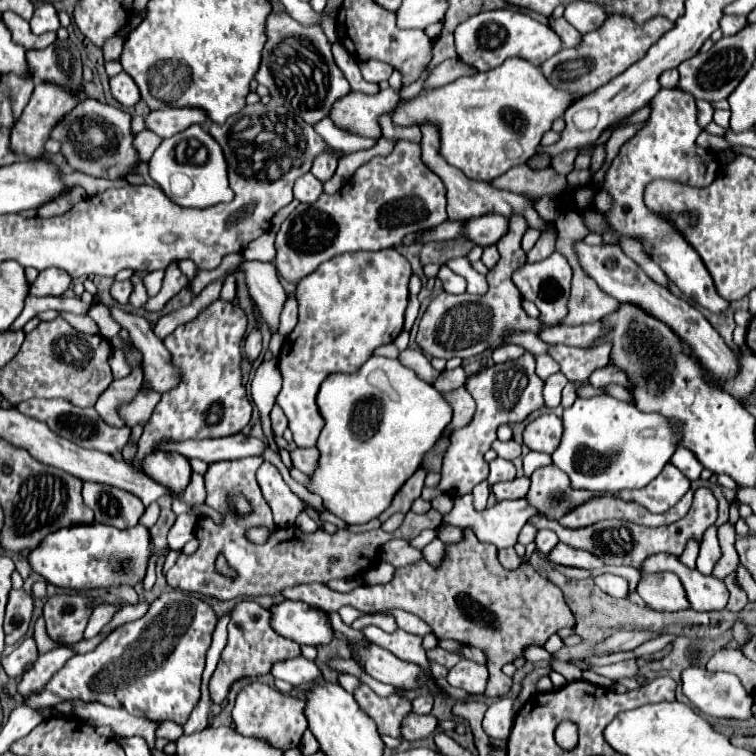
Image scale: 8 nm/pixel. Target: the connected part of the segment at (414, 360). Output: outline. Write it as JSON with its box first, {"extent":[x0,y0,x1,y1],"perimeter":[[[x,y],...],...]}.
{"extent":[399,349,439,383],"perimeter":[[[405,349],[401,351],[399,355],[399,361],[407,367],[411,367],[423,381],[427,383],[433,383],[437,377],[439,377],[439,371],[435,371],[429,363],[429,359],[421,353],[421,351],[415,351],[415,349]]]}

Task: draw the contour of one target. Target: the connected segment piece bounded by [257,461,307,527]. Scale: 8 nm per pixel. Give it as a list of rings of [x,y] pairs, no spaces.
[[[265,461],[257,471],[257,481],[263,491],[263,497],[267,499],[269,507],[273,511],[275,525],[277,527],[295,525],[297,515],[303,513],[307,509],[307,505],[287,487],[287,483],[283,481],[277,467]]]

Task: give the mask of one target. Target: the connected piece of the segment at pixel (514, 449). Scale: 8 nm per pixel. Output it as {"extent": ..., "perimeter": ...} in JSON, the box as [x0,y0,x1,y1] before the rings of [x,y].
{"extent":[493,441,521,461],"perimeter":[[[495,441],[495,443],[493,443],[493,449],[497,451],[499,457],[509,459],[509,461],[513,461],[515,457],[521,455],[521,445],[515,443],[515,441],[507,441],[507,443],[503,443],[503,441]]]}

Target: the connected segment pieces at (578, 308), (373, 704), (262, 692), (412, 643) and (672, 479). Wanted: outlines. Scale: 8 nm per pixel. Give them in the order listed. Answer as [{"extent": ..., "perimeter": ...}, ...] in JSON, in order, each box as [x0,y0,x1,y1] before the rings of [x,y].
[{"extent":[563,275,621,325],"perimeter":[[[587,275],[587,291],[571,291],[569,313],[563,319],[563,325],[581,325],[601,319],[609,313],[615,313],[621,307],[617,299],[611,299],[599,285]]]},{"extent":[353,683,413,739],"perimeter":[[[359,683],[359,687],[353,691],[357,703],[361,709],[377,723],[379,733],[391,735],[401,739],[401,723],[403,719],[413,711],[411,699],[401,697],[403,689],[397,689],[393,695],[379,699],[379,695],[365,683]]]},{"extent":[233,681,307,751],"perimeter":[[[253,681],[253,683],[245,685],[241,689],[241,693],[237,695],[235,713],[233,713],[235,731],[245,737],[261,739],[261,741],[269,743],[271,747],[279,747],[281,751],[299,747],[301,737],[307,729],[307,719],[303,715],[303,707],[305,707],[303,699],[295,699],[295,697],[281,693],[265,683]]]},{"extent":[361,625,431,675],"perimeter":[[[375,625],[363,627],[361,633],[363,633],[369,641],[379,643],[383,649],[391,651],[397,659],[419,665],[425,675],[431,673],[431,669],[429,669],[429,659],[427,659],[427,655],[425,655],[423,645],[421,645],[421,637],[411,635],[411,633],[403,631],[403,629],[397,629],[397,631],[393,631],[393,633],[385,633],[385,631],[381,631],[379,627],[375,627]]]},{"extent":[605,463,691,513],"perimeter":[[[671,463],[655,477],[647,489],[643,491],[621,491],[621,493],[605,493],[605,495],[615,495],[627,501],[635,501],[643,507],[647,507],[651,513],[663,513],[669,507],[673,507],[687,491],[689,491],[691,481]]]}]

